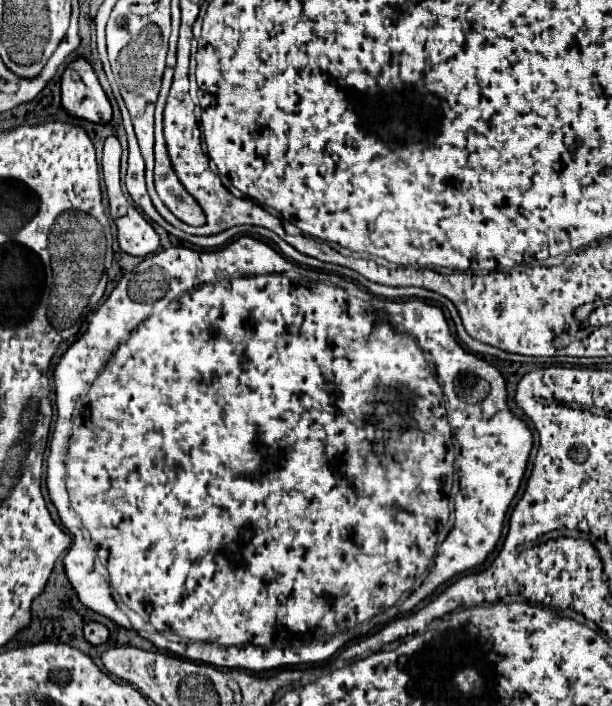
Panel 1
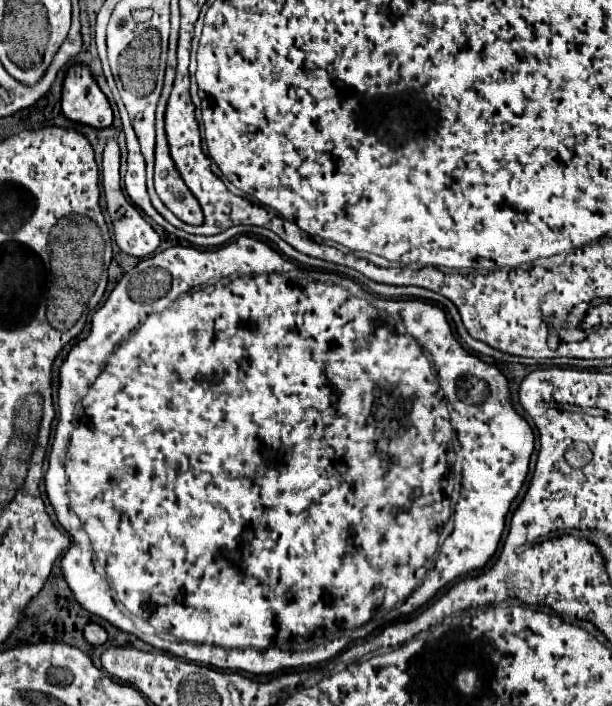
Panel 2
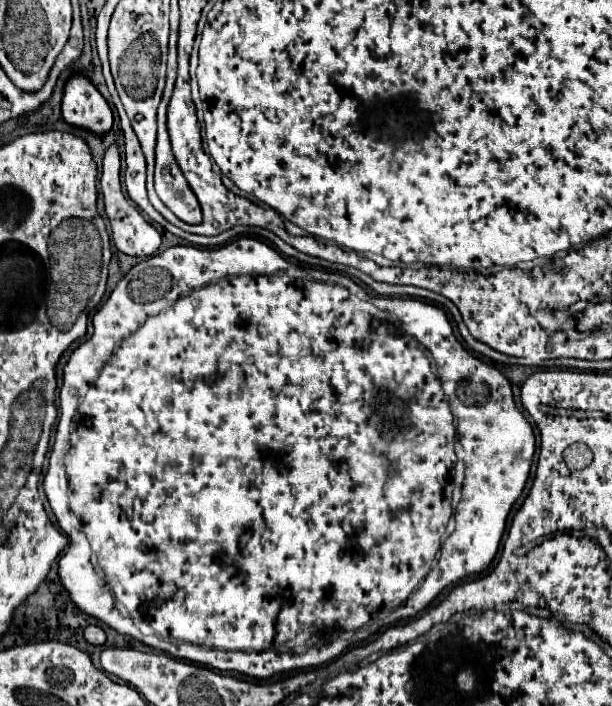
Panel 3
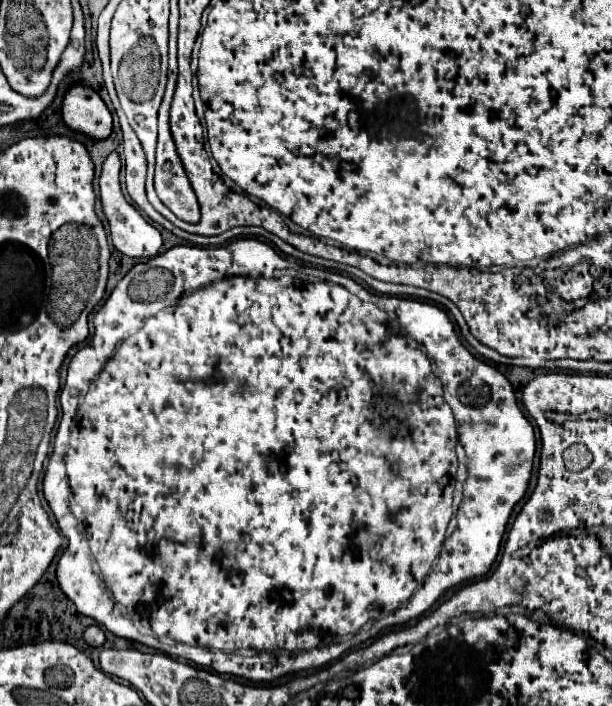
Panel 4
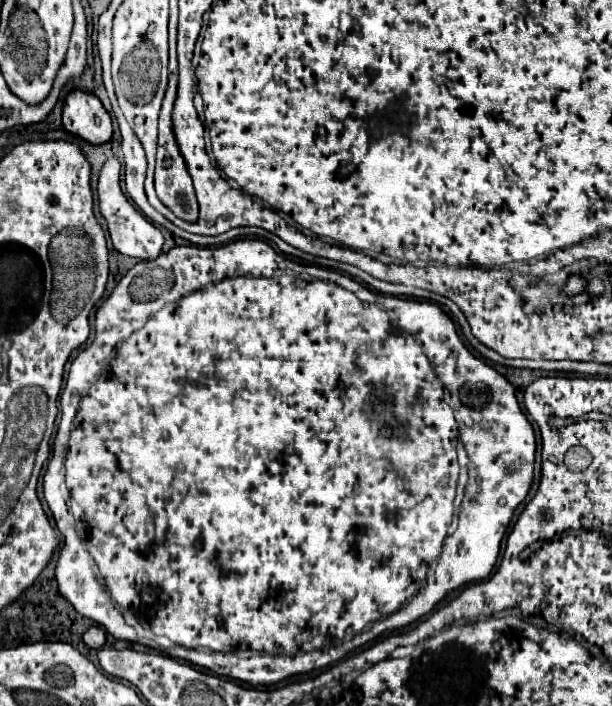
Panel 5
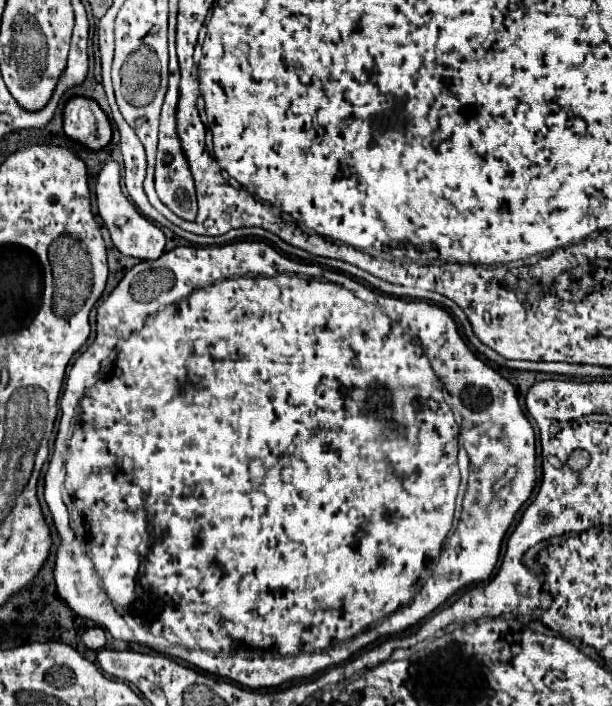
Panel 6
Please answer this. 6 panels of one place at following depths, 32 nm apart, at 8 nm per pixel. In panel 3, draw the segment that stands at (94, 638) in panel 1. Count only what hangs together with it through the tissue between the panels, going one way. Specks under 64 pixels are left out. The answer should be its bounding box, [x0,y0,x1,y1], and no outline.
[84,626,106,646]

